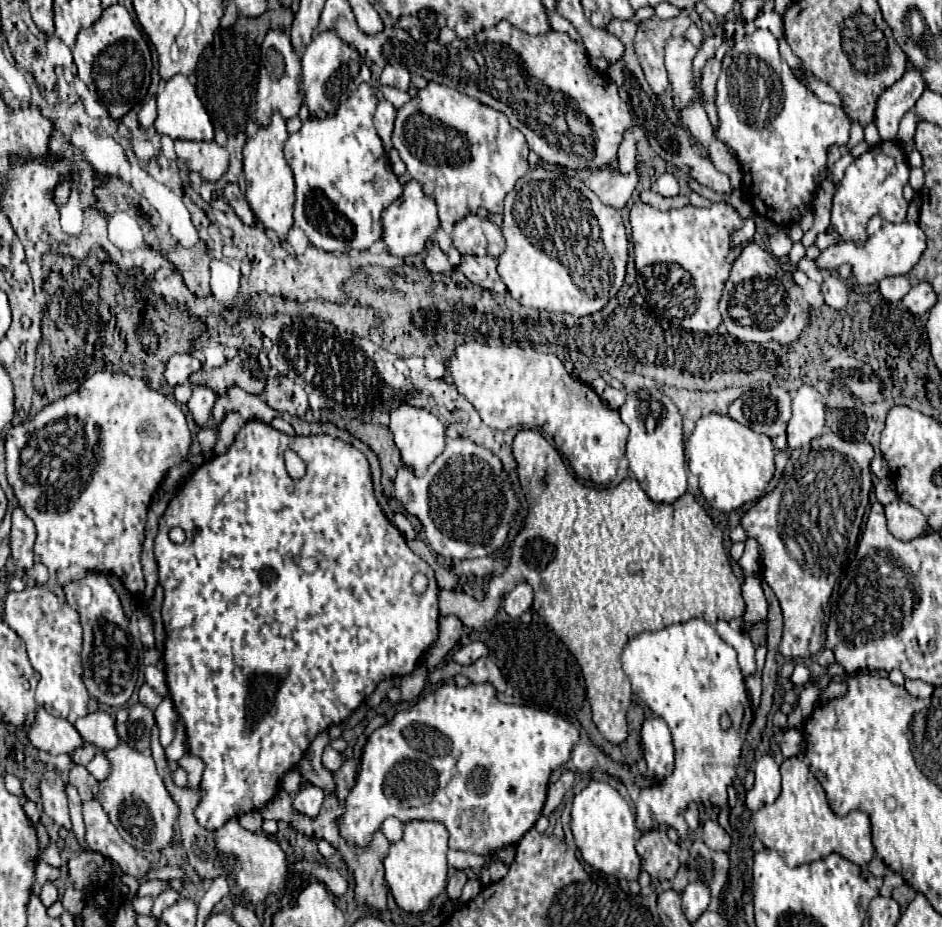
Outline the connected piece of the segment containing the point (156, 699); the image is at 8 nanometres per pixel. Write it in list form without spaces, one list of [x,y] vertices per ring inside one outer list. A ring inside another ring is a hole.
[[[147,683],[139,689],[139,701],[143,703],[143,705],[147,705],[149,709],[157,709],[157,705],[163,701],[163,697],[153,689],[153,687],[149,687]]]

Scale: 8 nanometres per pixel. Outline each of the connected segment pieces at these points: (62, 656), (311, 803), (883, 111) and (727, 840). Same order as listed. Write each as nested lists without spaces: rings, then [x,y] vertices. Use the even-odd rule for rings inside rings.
[[[27,587],[21,593],[7,595],[3,619],[25,641],[29,661],[41,675],[35,693],[37,705],[71,723],[85,717],[89,693],[81,679],[81,625],[77,611],[45,587]]]
[[[307,785],[305,789],[301,789],[293,801],[295,809],[299,809],[301,813],[305,813],[309,817],[315,817],[319,813],[321,803],[323,803],[323,791],[313,785]]]
[[[909,67],[905,75],[879,97],[875,109],[875,125],[883,141],[897,139],[897,127],[901,117],[919,101],[923,91],[923,73],[919,73],[919,69]]]
[[[715,821],[703,823],[703,835],[701,837],[703,837],[705,845],[715,849],[715,851],[729,851],[729,847],[731,847],[731,837]]]

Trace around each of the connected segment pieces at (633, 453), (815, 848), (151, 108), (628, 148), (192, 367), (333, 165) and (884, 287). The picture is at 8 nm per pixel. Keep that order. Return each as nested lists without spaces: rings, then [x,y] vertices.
[[[629,393],[625,405],[619,409],[621,421],[629,427],[627,439],[627,459],[629,469],[633,471],[635,479],[647,493],[647,497],[655,503],[673,503],[677,501],[687,489],[687,465],[683,455],[683,425],[677,407],[669,401],[669,397],[659,393],[645,395],[645,421],[643,403],[637,393]]]
[[[797,757],[785,759],[781,765],[781,777],[783,791],[777,801],[755,813],[755,835],[761,839],[761,843],[767,849],[775,849],[789,867],[811,863],[831,853],[839,853],[859,867],[869,865],[875,851],[871,843],[871,821],[867,813],[851,811],[845,817],[837,817],[827,803],[821,783]]]
[[[149,99],[143,109],[139,111],[139,123],[145,129],[151,129],[155,125],[155,117],[157,117],[157,107],[155,107],[155,99]]]
[[[629,127],[625,131],[625,139],[619,147],[619,171],[621,173],[631,173],[633,167],[635,167],[635,157],[637,157],[635,135],[633,135],[633,127]]]
[[[175,353],[175,355],[169,357],[169,361],[165,365],[165,381],[171,387],[181,385],[181,383],[185,383],[189,379],[191,373],[195,373],[199,369],[201,369],[199,359],[195,359],[189,353]]]
[[[369,83],[359,85],[355,93],[341,105],[337,105],[333,115],[325,119],[309,117],[303,121],[301,129],[295,135],[289,135],[285,141],[285,159],[295,175],[295,225],[303,229],[309,241],[323,251],[351,251],[351,249],[367,249],[377,239],[383,237],[381,213],[391,205],[391,201],[399,199],[403,193],[403,185],[397,175],[391,171],[385,159],[385,147],[381,137],[373,127],[373,113],[377,105],[377,95]]]
[[[895,275],[895,277],[885,277],[879,281],[879,291],[887,301],[899,301],[909,293],[911,285],[905,275]]]

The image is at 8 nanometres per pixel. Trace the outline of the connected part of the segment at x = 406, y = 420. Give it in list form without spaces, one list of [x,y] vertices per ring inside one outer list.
[[[401,403],[391,409],[391,423],[389,429],[393,431],[395,445],[401,451],[401,459],[405,465],[413,467],[415,475],[423,475],[427,467],[435,461],[435,457],[443,451],[443,439],[445,439],[445,425],[431,413],[419,407],[413,407],[409,403]]]

